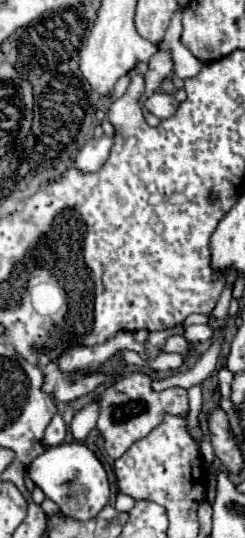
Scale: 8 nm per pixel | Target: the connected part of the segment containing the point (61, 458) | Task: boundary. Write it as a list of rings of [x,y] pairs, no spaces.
[[[62,443],[56,447],[48,447],[46,453],[38,455],[26,469],[26,477],[34,481],[36,487],[44,491],[48,499],[52,499],[66,515],[72,515],[72,505],[68,505],[68,499],[62,499],[62,487],[68,483],[76,483],[78,487],[84,489],[84,501],[90,507],[90,515],[96,517],[110,499],[110,485],[108,485],[108,475],[102,467],[102,463],[96,459],[96,455],[82,443]]]

